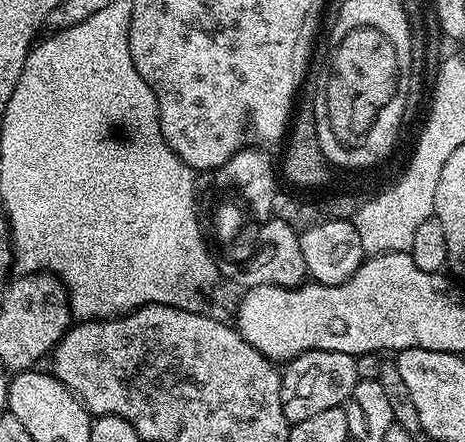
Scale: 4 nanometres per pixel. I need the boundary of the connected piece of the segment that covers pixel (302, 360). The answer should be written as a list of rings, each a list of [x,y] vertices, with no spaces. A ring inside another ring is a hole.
[[[309,350],[297,354],[285,363],[281,376],[280,404],[287,422],[291,424],[308,420],[319,412],[328,412],[328,408],[342,406],[348,396],[352,396],[352,388],[356,388],[360,380],[356,372],[355,355],[327,350]]]

